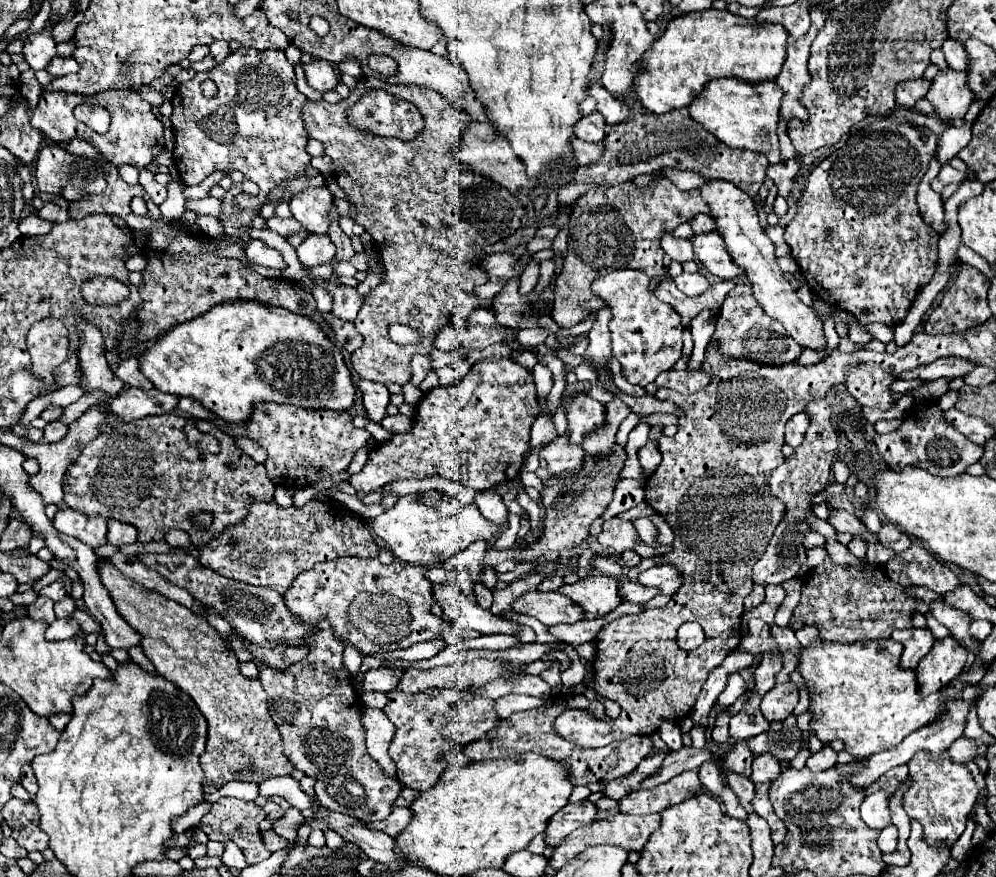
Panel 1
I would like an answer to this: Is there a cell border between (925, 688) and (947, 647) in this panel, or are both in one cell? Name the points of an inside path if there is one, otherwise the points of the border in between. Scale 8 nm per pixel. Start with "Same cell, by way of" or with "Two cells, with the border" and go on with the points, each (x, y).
Same cell, by way of (939, 660)

